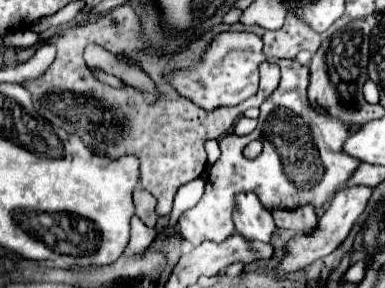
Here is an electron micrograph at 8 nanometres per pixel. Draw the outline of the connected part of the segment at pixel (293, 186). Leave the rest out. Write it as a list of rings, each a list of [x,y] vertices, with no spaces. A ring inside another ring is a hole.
[[[269,59],[269,61],[273,61],[273,63],[277,63],[281,67],[281,83],[263,101],[257,129],[253,133],[249,133],[247,137],[227,135],[227,137],[221,137],[219,139],[221,157],[209,169],[209,183],[205,185],[205,193],[203,193],[201,201],[193,209],[185,211],[179,217],[179,223],[177,225],[179,225],[181,237],[185,237],[187,241],[191,241],[193,245],[201,245],[203,241],[221,243],[221,241],[225,241],[227,237],[231,237],[235,233],[233,209],[235,209],[235,197],[239,193],[255,191],[255,195],[259,197],[259,201],[263,203],[263,207],[267,207],[269,211],[273,211],[273,209],[293,211],[293,209],[299,209],[303,205],[311,205],[313,209],[321,209],[335,195],[335,191],[339,191],[341,185],[345,185],[349,181],[351,173],[355,173],[357,167],[361,165],[361,161],[357,161],[355,157],[351,157],[351,155],[347,155],[343,151],[345,141],[359,131],[359,125],[347,125],[341,119],[331,117],[325,111],[317,111],[309,103],[309,97],[307,97],[309,69],[303,67],[297,59]],[[253,139],[259,139],[263,143],[263,151],[261,151],[261,155],[257,159],[247,161],[241,151]]]

